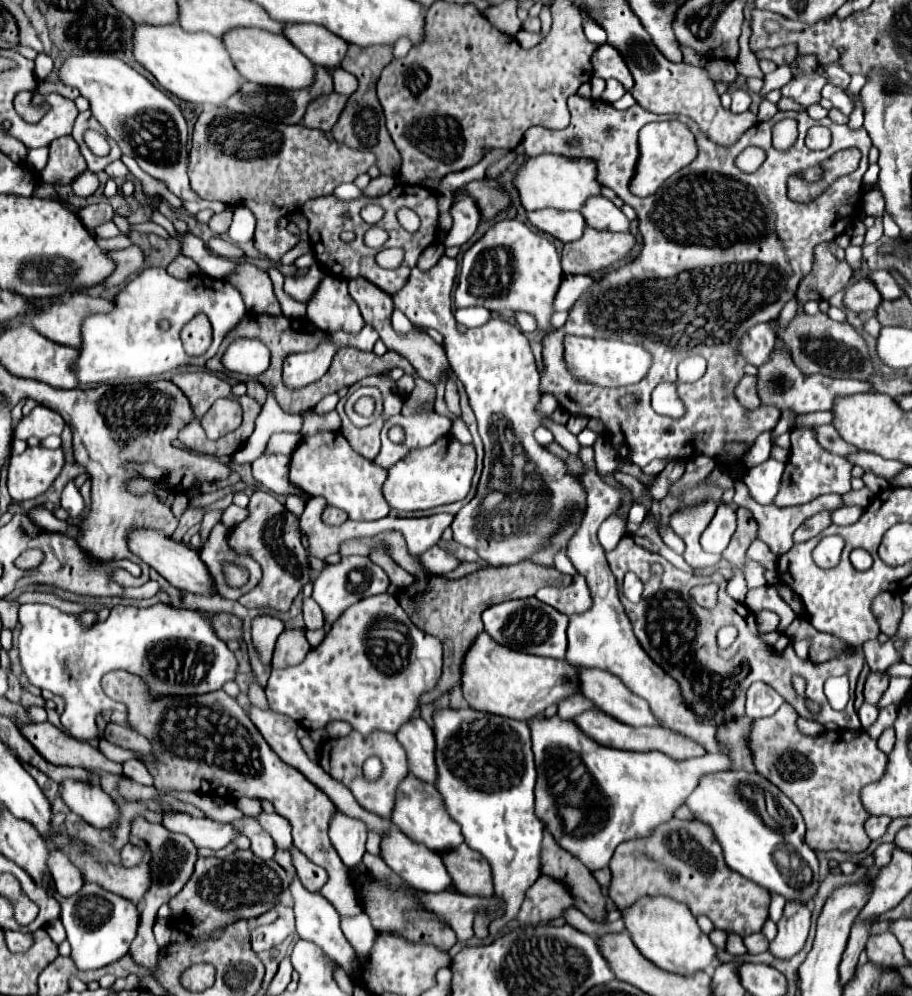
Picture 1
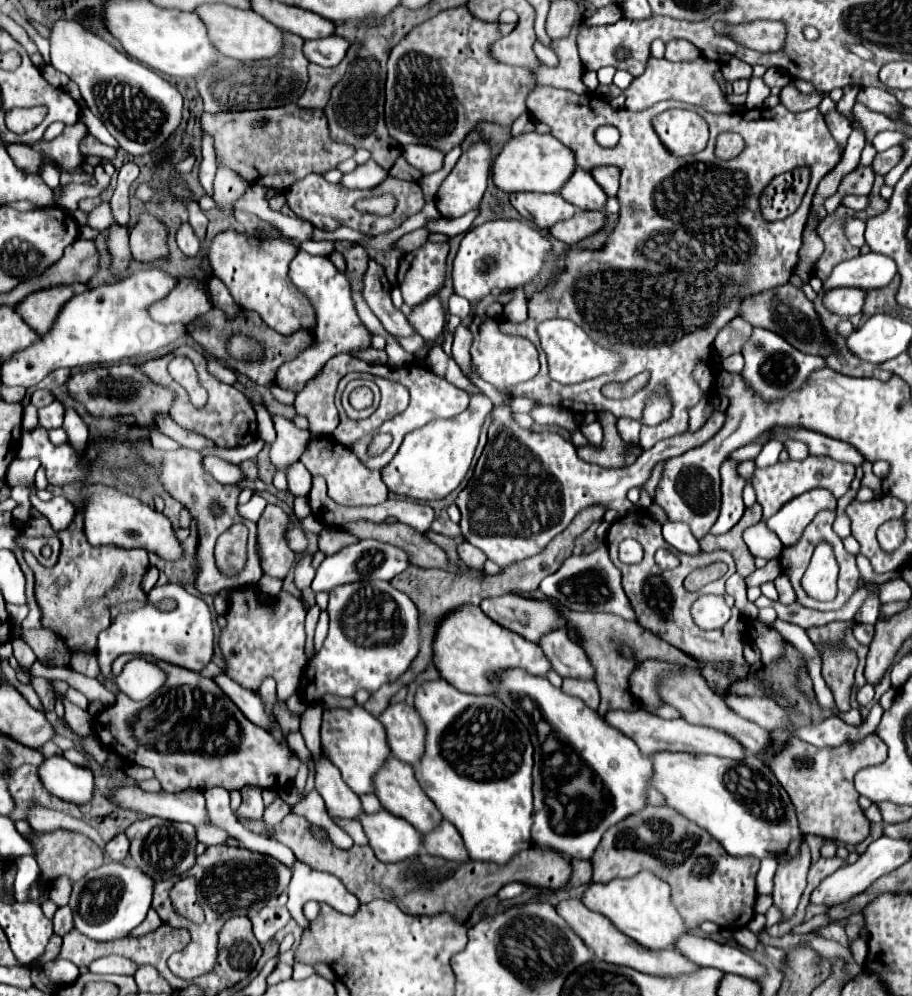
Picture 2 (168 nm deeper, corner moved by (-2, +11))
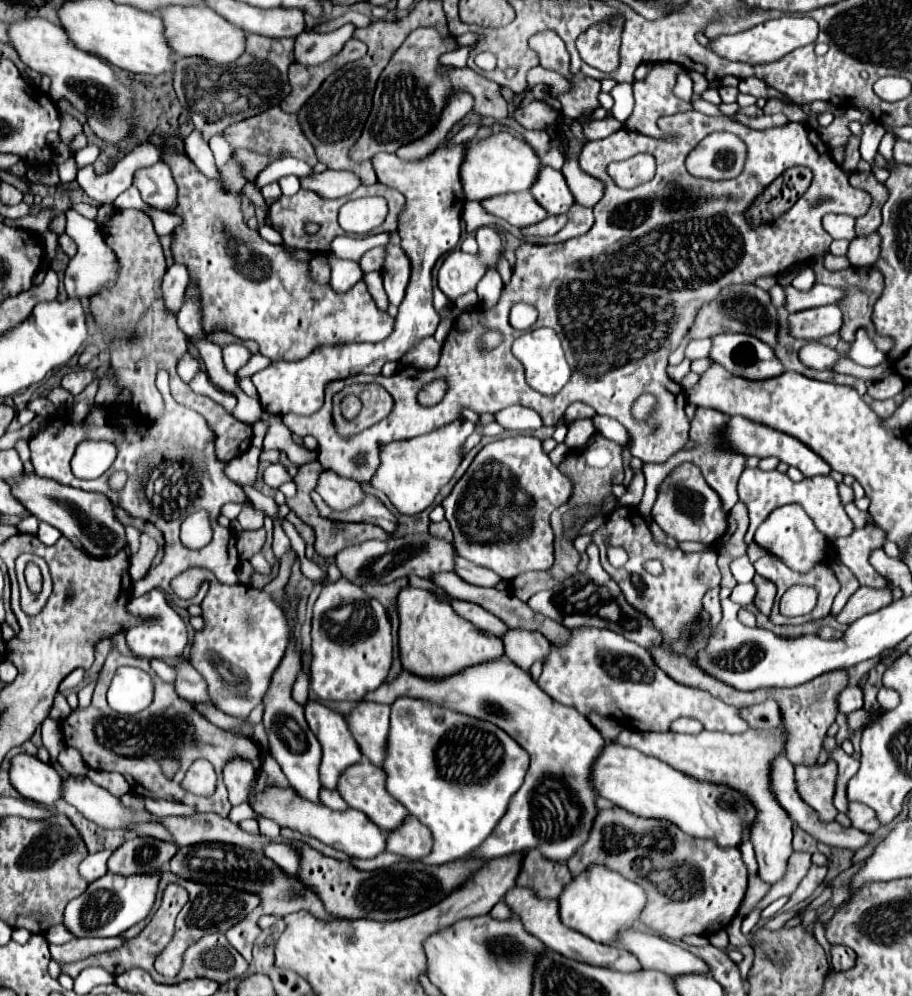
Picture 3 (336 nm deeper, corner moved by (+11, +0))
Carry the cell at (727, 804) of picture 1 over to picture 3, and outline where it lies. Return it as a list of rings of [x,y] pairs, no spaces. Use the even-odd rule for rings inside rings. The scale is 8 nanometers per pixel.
[[[611,742],[603,746],[591,772],[591,788],[613,802],[615,806],[643,818],[663,818],[677,824],[683,832],[695,838],[713,838],[719,846],[739,846],[743,842],[743,828],[751,828],[755,808],[751,802],[727,786],[697,782],[669,764],[651,758],[635,748]]]

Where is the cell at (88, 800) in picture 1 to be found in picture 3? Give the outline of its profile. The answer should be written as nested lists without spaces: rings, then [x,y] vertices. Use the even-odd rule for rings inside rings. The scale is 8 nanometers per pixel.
[[[17,754],[9,766],[11,786],[25,798],[41,804],[53,804],[61,796],[61,778],[51,764],[29,754]]]

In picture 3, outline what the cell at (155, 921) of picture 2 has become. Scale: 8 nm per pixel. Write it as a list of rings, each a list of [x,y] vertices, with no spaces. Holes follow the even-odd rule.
[[[75,938],[63,946],[55,946],[51,944],[51,958],[55,962],[63,962],[63,964],[71,964],[71,962],[79,962],[87,956],[93,956],[97,952],[107,952],[107,950],[115,950],[117,946],[121,946],[125,940],[121,938]]]

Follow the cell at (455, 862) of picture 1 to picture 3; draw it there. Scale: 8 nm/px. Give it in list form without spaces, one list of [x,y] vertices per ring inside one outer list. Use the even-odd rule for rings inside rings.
[[[407,816],[399,828],[387,832],[387,852],[401,854],[411,860],[427,856],[431,846],[431,832],[427,826],[419,824],[415,816]]]

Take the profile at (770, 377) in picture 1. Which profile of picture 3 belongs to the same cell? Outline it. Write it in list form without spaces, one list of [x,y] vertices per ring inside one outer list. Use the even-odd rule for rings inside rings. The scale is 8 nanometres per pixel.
[[[729,332],[711,336],[711,342],[711,358],[735,376],[761,380],[779,376],[783,372],[783,366],[775,358],[775,352],[755,336]]]

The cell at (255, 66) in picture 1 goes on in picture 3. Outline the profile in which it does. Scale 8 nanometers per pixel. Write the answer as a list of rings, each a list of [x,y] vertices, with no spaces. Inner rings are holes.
[[[165,6],[159,16],[165,24],[167,44],[179,56],[201,56],[219,64],[235,62],[245,52],[245,32],[207,6]]]

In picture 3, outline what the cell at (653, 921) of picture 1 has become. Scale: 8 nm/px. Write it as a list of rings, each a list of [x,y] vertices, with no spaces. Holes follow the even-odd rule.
[[[595,864],[589,866],[583,874],[571,878],[571,882],[563,888],[559,896],[559,914],[565,926],[589,936],[595,942],[611,944],[615,942],[617,932],[633,926],[643,904],[645,894],[635,882],[623,878],[615,870],[607,870],[605,866]]]

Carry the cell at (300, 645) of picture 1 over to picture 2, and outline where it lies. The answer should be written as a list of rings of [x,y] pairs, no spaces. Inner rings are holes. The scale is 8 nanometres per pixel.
[[[240,587],[234,589],[230,595],[230,607],[226,613],[228,627],[222,629],[220,637],[220,649],[226,659],[228,677],[232,677],[236,683],[240,683],[246,689],[256,691],[264,677],[274,677],[278,683],[278,697],[288,699],[298,691],[300,675],[308,663],[304,655],[304,617],[306,609],[300,599],[280,593],[276,597],[274,609],[266,611],[258,603],[258,591],[256,587]]]

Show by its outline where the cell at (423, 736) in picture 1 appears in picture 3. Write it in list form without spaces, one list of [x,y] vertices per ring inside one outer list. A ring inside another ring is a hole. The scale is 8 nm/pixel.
[[[361,700],[345,716],[345,720],[363,756],[371,764],[381,766],[385,758],[385,742],[389,734],[389,706]]]

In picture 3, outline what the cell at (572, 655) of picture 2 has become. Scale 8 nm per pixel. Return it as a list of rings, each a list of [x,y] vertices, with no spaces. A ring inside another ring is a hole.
[[[511,628],[501,640],[503,640],[505,656],[509,656],[523,670],[529,670],[535,660],[543,662],[551,646],[551,642],[547,642],[543,634],[517,630],[517,628]]]

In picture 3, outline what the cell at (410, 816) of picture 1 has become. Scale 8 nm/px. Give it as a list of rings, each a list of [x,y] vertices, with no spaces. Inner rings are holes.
[[[365,758],[361,762],[357,762],[355,766],[349,766],[343,772],[343,778],[339,778],[339,790],[341,798],[355,810],[361,810],[367,814],[367,818],[371,818],[371,822],[375,822],[381,830],[395,830],[405,818],[407,818],[407,810],[403,804],[399,804],[387,790],[385,790],[385,774],[379,766],[373,766],[371,762],[367,762]]]

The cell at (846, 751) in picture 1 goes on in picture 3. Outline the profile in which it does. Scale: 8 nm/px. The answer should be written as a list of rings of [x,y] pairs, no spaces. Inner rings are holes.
[[[827,762],[823,766],[795,766],[795,780],[799,796],[819,814],[819,820],[831,822],[837,816],[833,806],[837,764]]]

